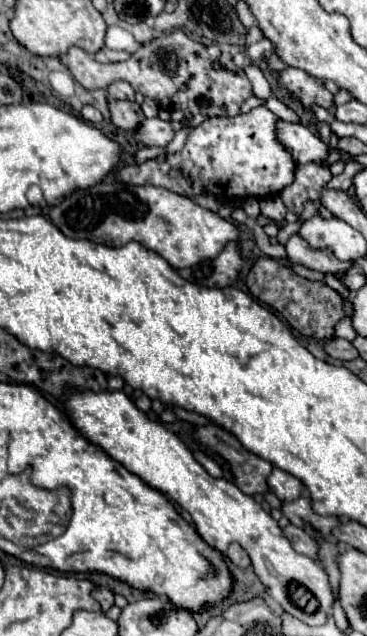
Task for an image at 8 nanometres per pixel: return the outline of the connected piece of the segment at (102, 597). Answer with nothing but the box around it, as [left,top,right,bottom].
[93,587,113,611]

